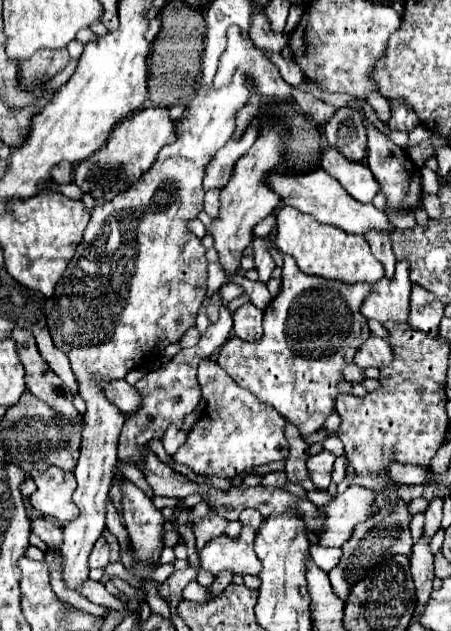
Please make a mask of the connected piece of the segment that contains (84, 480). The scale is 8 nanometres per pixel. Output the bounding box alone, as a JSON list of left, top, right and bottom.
[45,28,295,590]

